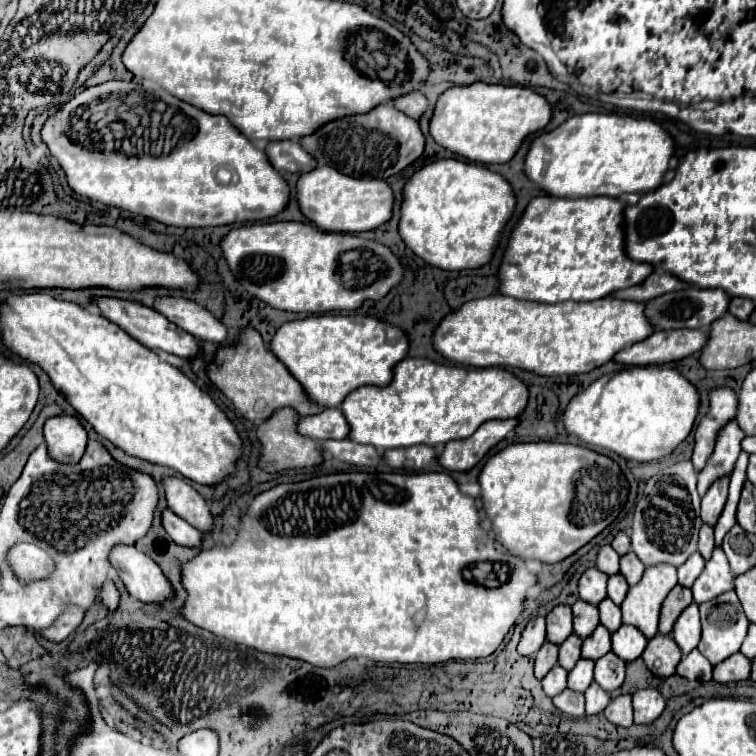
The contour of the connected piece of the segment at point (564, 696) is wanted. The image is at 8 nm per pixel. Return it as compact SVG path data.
M566 688L558 696L554 696L552 702L568 716L584 716L584 696L580 692L572 692L570 688Z

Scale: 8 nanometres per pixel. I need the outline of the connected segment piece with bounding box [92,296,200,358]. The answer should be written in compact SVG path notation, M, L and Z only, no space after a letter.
M98 296L92 302L100 308L102 316L106 316L110 322L118 324L124 332L128 332L134 340L138 340L140 344L144 344L148 348L160 348L160 350L164 350L168 354L176 354L176 356L182 356L182 358L192 358L192 356L196 356L200 352L200 346L198 346L194 336L190 336L188 332L184 332L182 328L172 324L160 312L156 312L156 310L152 310L152 308L140 304L140 302L114 298L114 296Z

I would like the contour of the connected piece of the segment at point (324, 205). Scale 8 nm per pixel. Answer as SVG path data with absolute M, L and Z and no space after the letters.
M318 166L310 172L300 174L296 180L296 198L300 212L318 228L332 232L366 232L374 230L392 214L392 190L382 180L360 180L352 176L344 176L334 168Z

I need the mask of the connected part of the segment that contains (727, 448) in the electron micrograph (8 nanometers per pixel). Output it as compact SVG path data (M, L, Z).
M730 420L726 422L714 440L714 450L706 462L706 466L698 472L698 494L704 496L704 492L708 490L708 484L712 484L712 480L718 480L724 474L732 472L732 462L736 462L736 456L740 454L740 440L746 434L740 430L740 426Z

